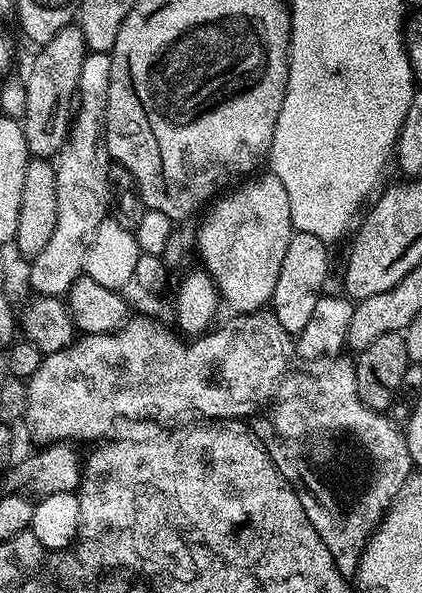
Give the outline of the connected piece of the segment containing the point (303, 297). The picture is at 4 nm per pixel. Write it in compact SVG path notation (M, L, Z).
M294 231L287 244L286 253L283 254L283 263L269 306L279 324L292 336L298 335L307 326L315 304L324 291L323 286L329 270L326 248L326 241L317 238L315 234Z

